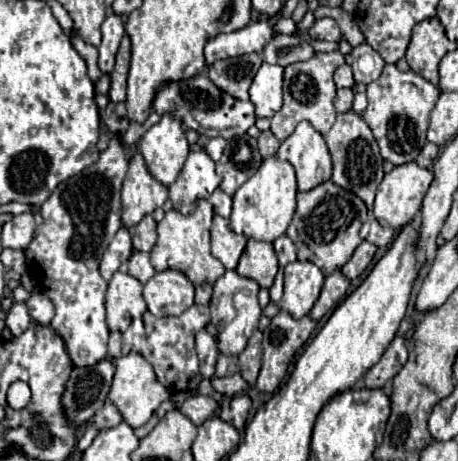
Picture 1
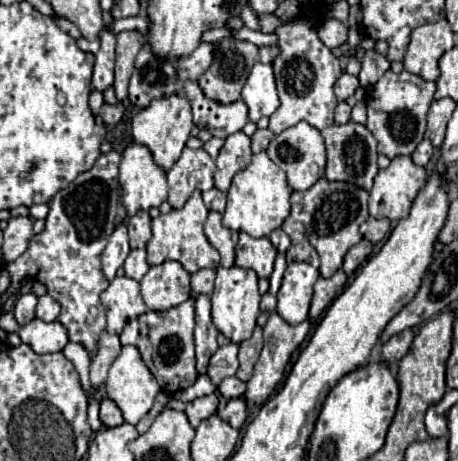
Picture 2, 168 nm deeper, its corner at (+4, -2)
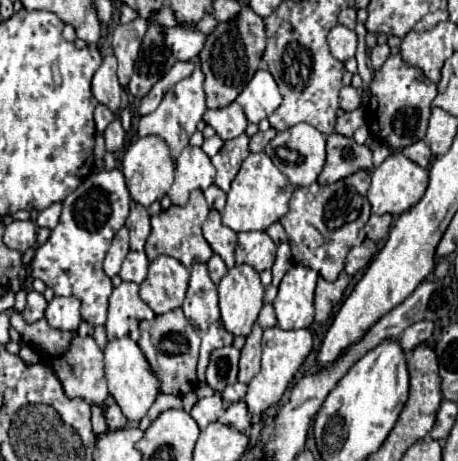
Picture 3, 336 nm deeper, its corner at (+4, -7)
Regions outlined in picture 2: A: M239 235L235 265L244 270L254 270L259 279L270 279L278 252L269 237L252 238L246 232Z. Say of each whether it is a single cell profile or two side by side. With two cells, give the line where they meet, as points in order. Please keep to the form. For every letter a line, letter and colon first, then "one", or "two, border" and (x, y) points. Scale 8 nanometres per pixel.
A: one

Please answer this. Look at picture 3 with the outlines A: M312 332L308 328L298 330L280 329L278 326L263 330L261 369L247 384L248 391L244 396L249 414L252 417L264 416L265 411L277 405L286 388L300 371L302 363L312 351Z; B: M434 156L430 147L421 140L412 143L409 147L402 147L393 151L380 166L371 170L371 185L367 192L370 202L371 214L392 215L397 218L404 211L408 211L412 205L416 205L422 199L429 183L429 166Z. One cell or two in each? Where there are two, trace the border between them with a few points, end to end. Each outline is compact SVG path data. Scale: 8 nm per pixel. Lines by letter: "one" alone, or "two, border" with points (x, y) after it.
A: one
B: two, border (396, 151), (401, 152), (419, 166), (427, 169)

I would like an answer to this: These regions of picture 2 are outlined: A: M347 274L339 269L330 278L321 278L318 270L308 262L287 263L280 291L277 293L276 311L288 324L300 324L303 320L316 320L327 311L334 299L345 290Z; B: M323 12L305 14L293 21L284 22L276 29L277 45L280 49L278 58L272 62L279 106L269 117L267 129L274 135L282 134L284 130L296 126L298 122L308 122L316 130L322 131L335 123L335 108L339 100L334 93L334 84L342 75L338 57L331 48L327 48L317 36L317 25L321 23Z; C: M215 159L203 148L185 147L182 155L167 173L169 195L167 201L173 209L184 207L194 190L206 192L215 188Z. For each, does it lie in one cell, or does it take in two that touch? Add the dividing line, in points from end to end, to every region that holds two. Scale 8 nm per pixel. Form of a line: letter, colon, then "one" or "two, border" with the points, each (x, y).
A: two, border (319, 276), (312, 287), (312, 296), (308, 308), (309, 318)
B: one
C: one

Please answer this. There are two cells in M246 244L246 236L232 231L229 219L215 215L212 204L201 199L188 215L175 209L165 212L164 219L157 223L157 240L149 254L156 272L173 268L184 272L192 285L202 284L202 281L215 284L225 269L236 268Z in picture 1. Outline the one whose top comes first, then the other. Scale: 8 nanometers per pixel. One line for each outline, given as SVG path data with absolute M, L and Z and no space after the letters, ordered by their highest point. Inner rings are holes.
M207 199L198 200L193 212L188 215L181 214L175 209L165 212L164 219L157 223L157 240L149 253L154 270L163 272L173 268L184 272L192 285L202 284L202 281L215 284L225 269L222 262L211 254L213 216L215 216L213 206Z
M218 215L213 216L211 254L222 262L224 269L236 268L246 244L247 238L244 234L236 234L230 229L229 219Z

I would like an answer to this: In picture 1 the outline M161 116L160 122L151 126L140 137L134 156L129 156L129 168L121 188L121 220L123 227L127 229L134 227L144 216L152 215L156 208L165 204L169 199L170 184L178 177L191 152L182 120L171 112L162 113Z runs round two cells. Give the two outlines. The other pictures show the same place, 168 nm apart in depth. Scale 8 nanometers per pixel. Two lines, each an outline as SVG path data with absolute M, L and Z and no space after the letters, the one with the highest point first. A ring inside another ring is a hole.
M171 112L162 113L161 116L160 122L143 133L135 150L142 153L152 176L170 187L191 151L182 120Z
M140 151L129 156L129 168L121 188L123 227L129 229L146 215L152 215L169 199L169 187L152 176Z

